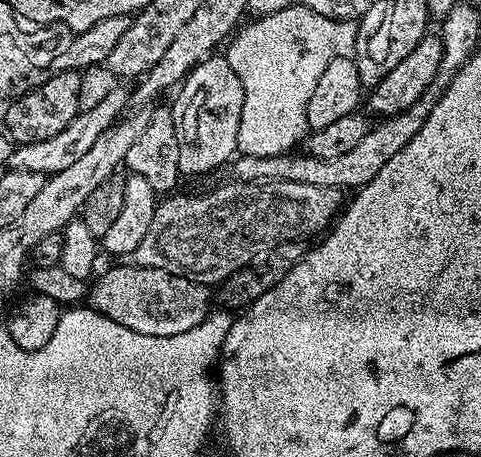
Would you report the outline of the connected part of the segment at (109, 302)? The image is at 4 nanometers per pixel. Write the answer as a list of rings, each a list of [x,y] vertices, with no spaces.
[[[129,261],[123,263],[123,267],[108,268],[89,284],[88,306],[92,310],[128,325],[128,329],[136,329],[136,333],[148,333],[148,337],[172,337],[176,333],[188,333],[188,329],[196,329],[200,321],[209,317],[212,291],[207,284],[197,283],[188,277],[176,277],[164,269],[135,267]]]

